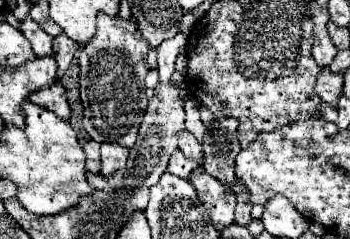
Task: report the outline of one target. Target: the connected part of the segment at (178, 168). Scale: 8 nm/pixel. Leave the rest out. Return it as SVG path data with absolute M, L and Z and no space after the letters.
M178 150L178 154L172 154L172 156L170 156L168 172L170 172L170 174L176 174L176 176L180 176L180 178L184 178L184 180L188 180L188 176L192 174L192 170L194 170L196 166L198 166L198 164L196 164L194 160L186 160L184 154Z

